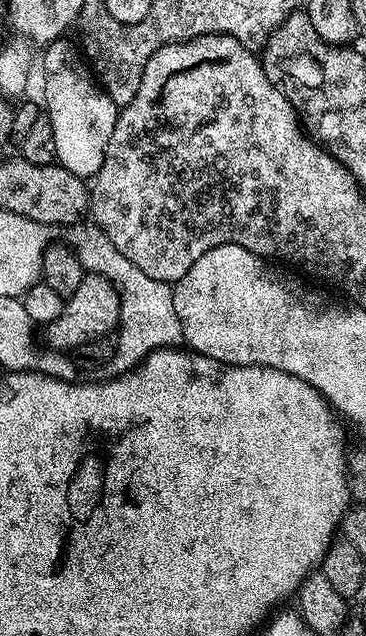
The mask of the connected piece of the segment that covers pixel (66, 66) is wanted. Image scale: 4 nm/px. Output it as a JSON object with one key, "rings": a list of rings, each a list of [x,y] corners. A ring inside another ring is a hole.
{"rings":[[[58,39],[46,46],[43,69],[47,72],[47,78],[43,81],[42,100],[45,102],[45,114],[53,127],[56,162],[73,175],[91,179],[101,163],[105,163],[105,151],[119,118],[120,106],[109,99],[107,92],[97,84],[96,78],[84,66],[84,70],[79,66],[80,58],[77,56],[76,46],[74,49],[65,40]]]}

